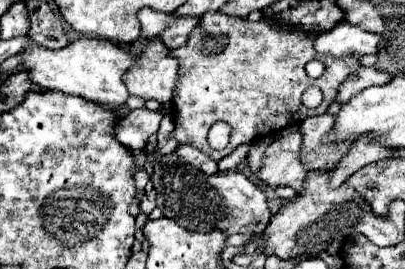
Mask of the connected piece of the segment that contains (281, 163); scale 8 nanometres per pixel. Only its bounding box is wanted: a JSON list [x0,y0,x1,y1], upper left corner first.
[258,131,308,193]

